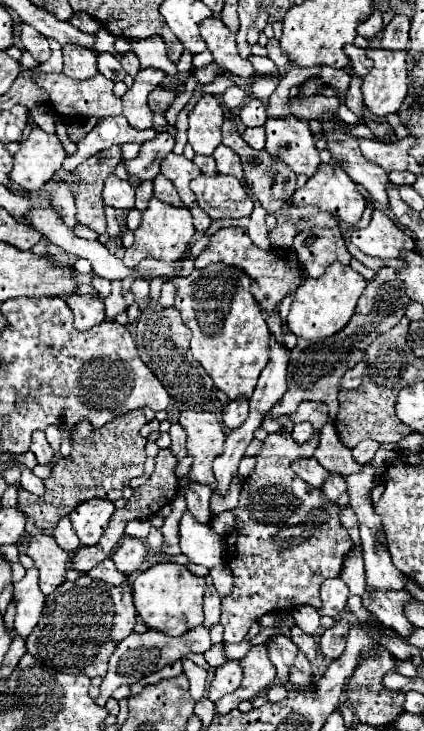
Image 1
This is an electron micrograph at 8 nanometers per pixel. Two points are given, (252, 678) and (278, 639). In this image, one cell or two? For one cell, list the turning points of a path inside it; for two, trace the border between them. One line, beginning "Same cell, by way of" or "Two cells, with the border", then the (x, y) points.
Two cells, with the border (266, 645), (269, 658), (271, 659), (271, 662), (276, 666), (277, 682)

